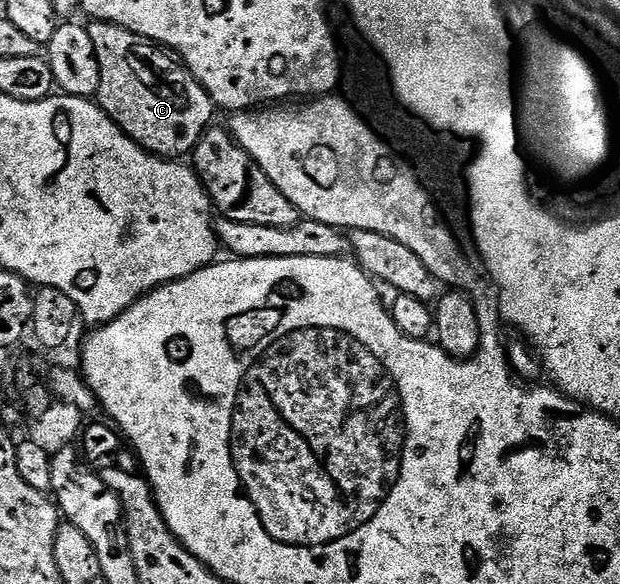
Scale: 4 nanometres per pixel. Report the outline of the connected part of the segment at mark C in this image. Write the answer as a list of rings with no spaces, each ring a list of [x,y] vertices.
[[[101,21],[91,22],[89,28],[92,45],[96,49],[96,61],[100,65],[100,89],[96,102],[102,112],[133,143],[140,144],[151,155],[175,161],[189,156],[204,132],[215,122],[216,108],[209,93],[203,89],[202,82],[191,71],[186,70],[173,54],[167,53],[159,44],[142,35],[132,33],[115,23]]]

